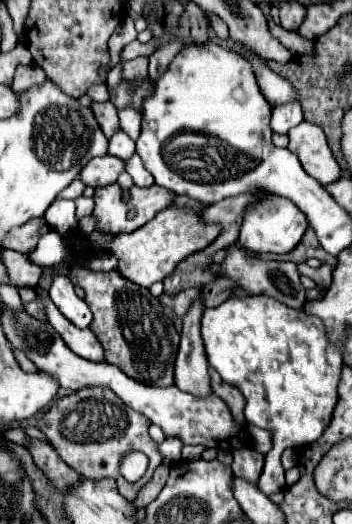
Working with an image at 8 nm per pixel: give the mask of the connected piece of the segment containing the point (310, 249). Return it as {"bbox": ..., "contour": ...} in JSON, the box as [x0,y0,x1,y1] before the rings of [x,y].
{"bbox":[261,226,333,266],"contour":[[[309,226],[307,228],[307,232],[305,232],[305,236],[301,238],[301,242],[295,246],[295,250],[291,250],[289,254],[267,254],[267,256],[261,256],[261,258],[267,258],[267,260],[291,260],[291,262],[295,262],[295,264],[301,264],[301,262],[305,262],[305,260],[309,260],[309,258],[317,258],[317,260],[321,260],[321,262],[327,262],[327,264],[331,264],[333,266],[333,258],[327,254],[327,252],[323,252],[323,248],[321,248],[321,244],[319,244],[319,240],[317,240],[317,236],[315,236],[315,230]]]}

